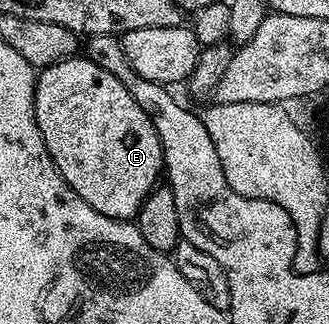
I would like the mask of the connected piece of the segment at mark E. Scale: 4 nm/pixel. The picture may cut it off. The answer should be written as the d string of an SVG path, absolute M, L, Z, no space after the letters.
M88 56L64 58L55 64L44 67L44 69L37 74L35 116L39 124L39 132L43 136L43 144L47 144L47 152L51 156L55 168L63 176L63 180L67 180L69 187L71 187L84 202L91 204L91 208L95 208L95 212L103 212L103 216L111 216L112 218L120 218L122 220L136 219L137 214L141 210L141 205L149 199L150 192L158 185L159 179L157 179L157 177L162 177L163 163L161 160L161 141L153 127L153 119L150 118L147 112L143 112L143 108L139 108L139 104L135 104L135 100L131 96L129 89L115 76L111 76L111 72L99 68L99 64L92 62Z

